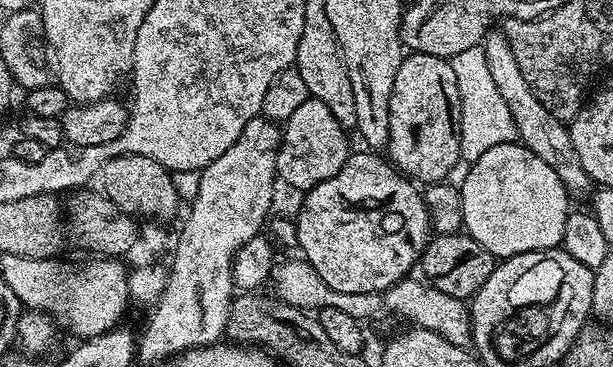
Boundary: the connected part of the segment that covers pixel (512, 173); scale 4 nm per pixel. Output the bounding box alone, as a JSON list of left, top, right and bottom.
[460,141,572,260]

